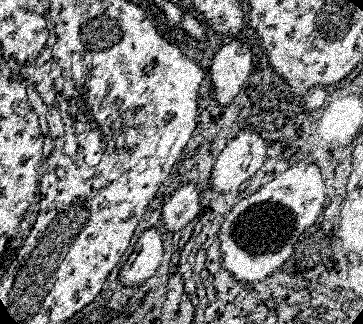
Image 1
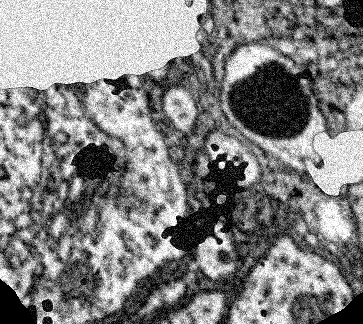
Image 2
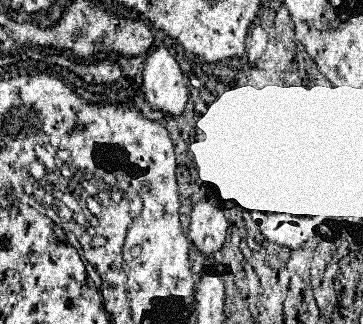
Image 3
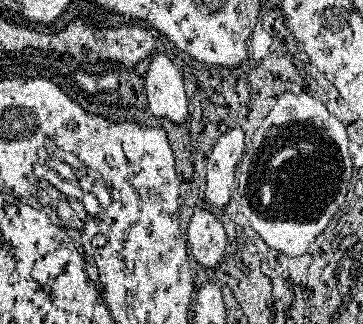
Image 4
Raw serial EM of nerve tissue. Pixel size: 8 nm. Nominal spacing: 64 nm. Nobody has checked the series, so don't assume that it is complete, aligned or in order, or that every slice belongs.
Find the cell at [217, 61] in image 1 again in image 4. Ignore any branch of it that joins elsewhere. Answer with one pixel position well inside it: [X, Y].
[165, 88]

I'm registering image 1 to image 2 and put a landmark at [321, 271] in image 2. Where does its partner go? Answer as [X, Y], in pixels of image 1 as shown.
[334, 71]

